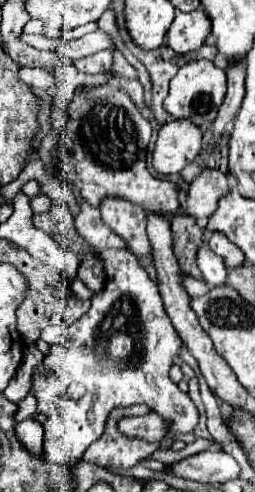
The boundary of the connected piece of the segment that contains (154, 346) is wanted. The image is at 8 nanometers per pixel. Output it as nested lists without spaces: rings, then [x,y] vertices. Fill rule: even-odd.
[[[104,249],[100,257],[106,271],[104,289],[92,297],[88,313],[68,327],[64,345],[50,347],[50,353],[34,369],[32,377],[36,411],[46,415],[42,425],[44,459],[52,465],[74,467],[88,445],[102,437],[108,415],[118,403],[128,403],[128,407],[144,403],[172,421],[172,431],[162,441],[162,449],[170,449],[172,435],[192,433],[198,423],[198,409],[188,393],[182,393],[168,377],[182,339],[164,311],[156,281],[148,277],[128,249]]]

